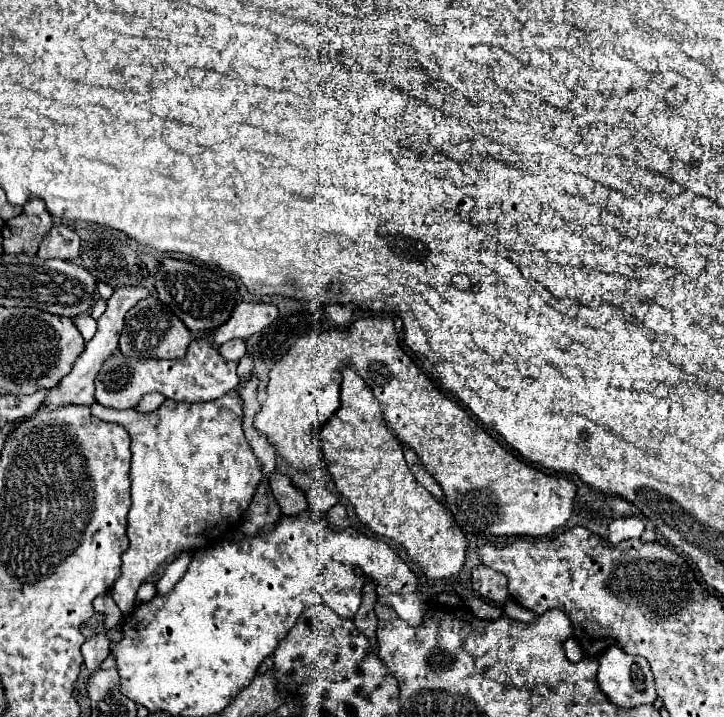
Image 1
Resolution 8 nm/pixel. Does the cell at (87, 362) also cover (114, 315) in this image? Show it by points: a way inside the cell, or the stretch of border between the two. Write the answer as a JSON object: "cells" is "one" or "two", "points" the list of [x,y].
{"cells":"one","points":[[109,326]]}

